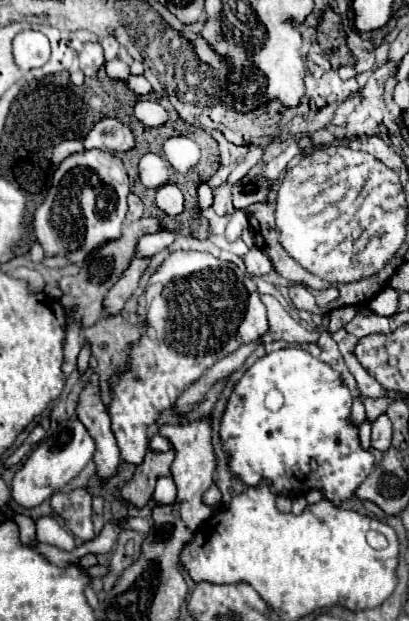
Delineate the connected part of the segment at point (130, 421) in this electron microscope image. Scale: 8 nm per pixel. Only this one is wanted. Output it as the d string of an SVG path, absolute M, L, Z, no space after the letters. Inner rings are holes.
M174 252L168 260L160 266L156 274L150 276L150 284L146 292L138 300L138 314L144 318L144 334L138 344L132 348L130 372L114 380L112 404L110 404L110 418L112 418L112 432L118 440L120 456L126 462L140 464L146 454L146 430L154 424L156 416L170 408L176 398L194 384L204 370L214 366L220 358L234 352L240 344L248 344L260 338L268 330L266 308L258 298L256 284L248 272L242 272L232 262L222 262L206 252Z

